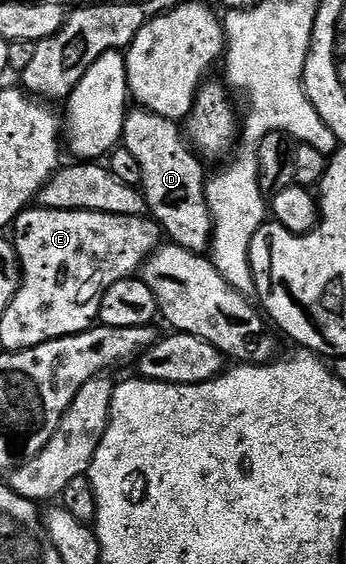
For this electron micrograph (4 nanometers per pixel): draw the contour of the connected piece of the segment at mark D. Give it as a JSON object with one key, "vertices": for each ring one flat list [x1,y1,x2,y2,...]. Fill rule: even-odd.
{"vertices":[[133,108,126,113,121,137,123,145,139,163,141,169,139,189,145,195,145,205,153,221,161,227,172,245,182,246,196,254,205,254,213,245,213,217,209,211,209,201,205,191,207,173,205,174,204,168,206,167,187,141,182,127,172,118,164,118,144,108]]}

